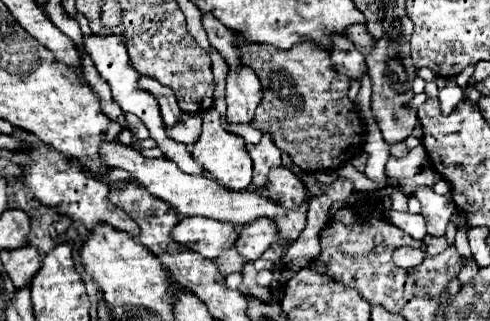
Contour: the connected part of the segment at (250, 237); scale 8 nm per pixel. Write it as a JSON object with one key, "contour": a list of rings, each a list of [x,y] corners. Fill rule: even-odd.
{"contour":[[[259,218],[253,224],[247,224],[241,228],[235,248],[243,256],[243,260],[255,262],[275,242],[275,236],[277,236],[275,224],[267,218]]]}

